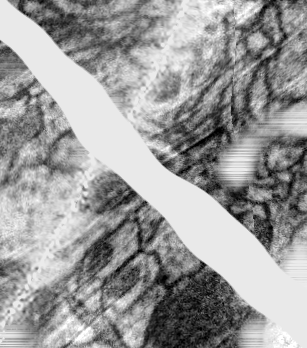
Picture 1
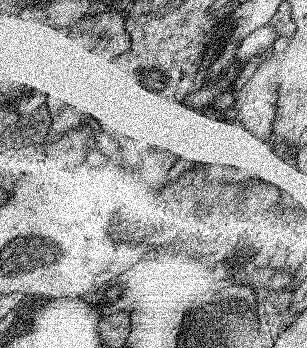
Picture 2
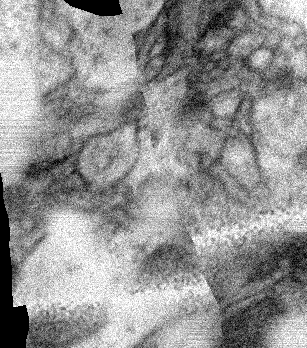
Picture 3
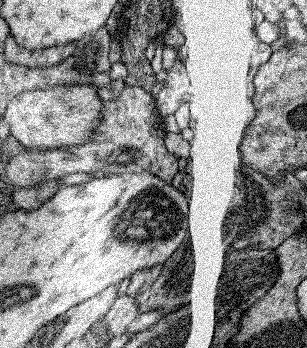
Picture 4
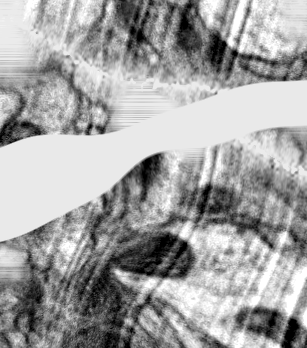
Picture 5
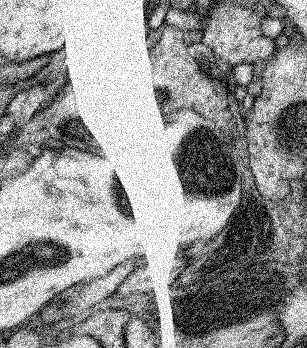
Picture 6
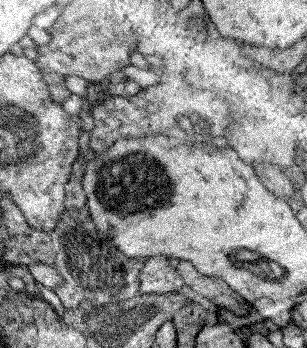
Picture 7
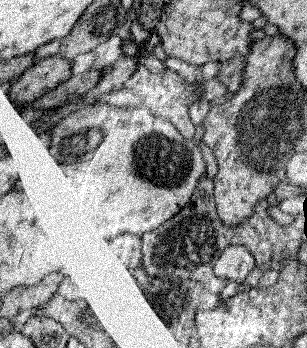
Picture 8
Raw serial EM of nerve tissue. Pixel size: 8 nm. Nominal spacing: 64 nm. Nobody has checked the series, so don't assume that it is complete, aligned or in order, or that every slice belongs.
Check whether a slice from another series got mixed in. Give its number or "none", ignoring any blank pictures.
none

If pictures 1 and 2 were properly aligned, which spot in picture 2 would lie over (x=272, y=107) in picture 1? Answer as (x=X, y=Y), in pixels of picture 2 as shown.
(x=280, y=139)

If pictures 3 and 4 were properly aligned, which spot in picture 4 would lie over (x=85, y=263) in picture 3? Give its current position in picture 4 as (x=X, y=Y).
(x=43, y=233)

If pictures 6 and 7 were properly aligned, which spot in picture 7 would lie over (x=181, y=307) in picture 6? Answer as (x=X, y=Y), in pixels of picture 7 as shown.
(x=128, y=319)

